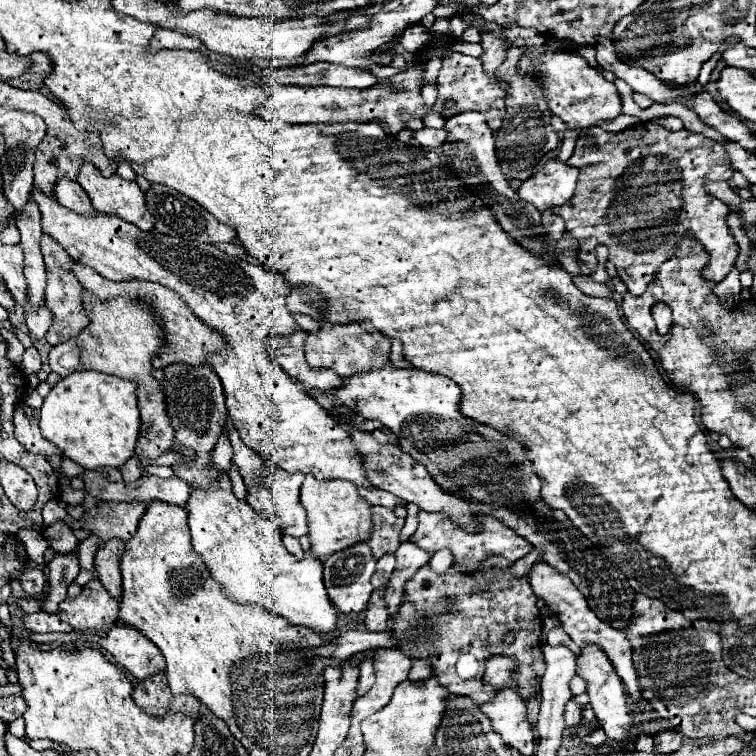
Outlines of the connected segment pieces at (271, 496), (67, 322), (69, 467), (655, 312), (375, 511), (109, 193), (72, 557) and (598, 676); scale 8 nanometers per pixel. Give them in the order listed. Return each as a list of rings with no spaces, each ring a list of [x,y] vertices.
[[[234,426],[228,428],[228,440],[234,448],[234,458],[232,458],[232,464],[238,468],[240,476],[244,478],[244,484],[248,488],[248,496],[246,496],[246,502],[264,518],[272,520],[274,524],[278,524],[282,528],[284,534],[290,534],[290,536],[306,536],[308,532],[308,522],[306,522],[306,512],[304,508],[300,506],[300,484],[304,480],[304,474],[296,472],[296,474],[290,474],[290,472],[284,472],[284,470],[274,470],[274,472],[268,472],[268,476],[262,476],[264,472],[264,462],[262,458],[252,452],[238,436],[238,430]]]
[[[44,234],[44,240],[40,240],[42,246],[42,254],[44,254],[44,262],[46,262],[46,270],[48,270],[48,286],[46,286],[46,308],[52,312],[52,326],[46,332],[46,340],[56,346],[58,342],[64,342],[72,336],[76,336],[86,324],[88,324],[88,316],[82,310],[82,300],[80,300],[80,282],[76,280],[76,276],[70,272],[72,270],[72,258],[64,252],[64,248],[52,240],[48,234]]]
[[[62,458],[62,472],[68,476],[68,478],[82,478],[84,474],[84,468],[76,462],[72,462],[70,458]]]
[[[654,304],[652,308],[652,318],[656,322],[656,332],[658,334],[668,334],[672,328],[672,312],[666,304]]]
[[[372,506],[372,534],[366,538],[368,546],[372,548],[374,556],[380,558],[384,552],[396,552],[400,546],[400,528],[404,518],[392,514],[390,508]]]
[[[84,164],[78,174],[78,184],[84,186],[94,210],[116,214],[142,230],[152,230],[154,216],[146,208],[144,192],[136,182],[124,178],[104,178],[92,164]]]
[[[68,552],[68,554],[56,554],[52,562],[48,564],[48,578],[50,578],[50,588],[48,588],[48,598],[44,600],[46,612],[56,612],[58,604],[66,598],[66,588],[74,582],[76,574],[80,572],[80,560],[78,552]]]
[[[584,648],[582,656],[578,658],[576,674],[588,682],[590,706],[592,706],[598,722],[600,722],[600,728],[606,732],[608,738],[624,742],[626,736],[630,734],[630,728],[632,728],[630,712],[628,712],[626,696],[624,696],[624,686],[620,684],[620,678],[616,676],[612,664],[608,664],[608,658],[604,656],[604,652],[600,652],[598,648]]]

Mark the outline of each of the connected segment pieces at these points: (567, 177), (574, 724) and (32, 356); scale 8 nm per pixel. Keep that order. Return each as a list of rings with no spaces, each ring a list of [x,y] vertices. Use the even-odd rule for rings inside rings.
[[[556,158],[548,160],[534,176],[524,180],[518,194],[538,210],[546,210],[568,202],[574,194],[576,180],[578,168],[572,168]]]
[[[570,700],[568,706],[566,706],[566,726],[570,730],[576,730],[580,722],[582,722],[582,708],[576,706],[576,702]]]
[[[34,347],[25,350],[22,358],[21,369],[26,375],[37,373],[41,368],[41,359]]]

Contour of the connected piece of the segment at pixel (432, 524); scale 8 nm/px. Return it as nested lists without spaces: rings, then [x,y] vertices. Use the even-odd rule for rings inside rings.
[[[420,510],[418,512],[418,530],[412,534],[410,542],[416,544],[418,548],[424,548],[426,552],[438,552],[442,548],[448,548],[454,556],[454,568],[458,568],[460,572],[470,572],[470,574],[480,572],[480,564],[484,564],[484,560],[488,560],[492,556],[502,556],[502,558],[514,562],[532,550],[532,544],[528,540],[518,536],[512,528],[502,524],[498,518],[488,516],[488,514],[478,514],[476,520],[478,520],[480,532],[468,532],[458,522],[450,520],[450,516],[444,512]]]

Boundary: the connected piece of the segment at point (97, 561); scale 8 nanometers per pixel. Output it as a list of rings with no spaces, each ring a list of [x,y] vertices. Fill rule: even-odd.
[[[114,538],[100,546],[94,558],[94,572],[102,586],[116,598],[122,594],[122,578],[120,578],[120,558],[124,554],[124,542]]]

